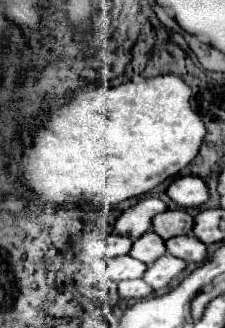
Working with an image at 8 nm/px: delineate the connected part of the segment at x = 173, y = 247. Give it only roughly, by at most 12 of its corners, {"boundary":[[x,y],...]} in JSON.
{"boundary":[[193,234],[167,240],[167,254],[191,264],[207,258]]}

